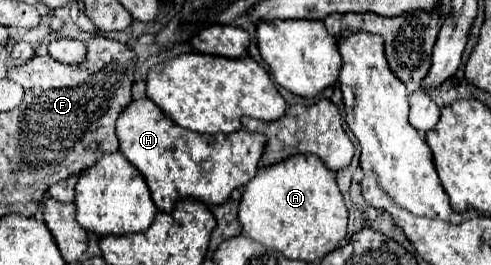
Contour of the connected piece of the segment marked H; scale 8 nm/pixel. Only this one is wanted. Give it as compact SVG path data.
M145 99L133 101L117 119L119 151L145 177L153 203L159 211L171 213L181 199L199 199L207 205L225 203L233 189L245 187L255 175L265 149L265 135L239 129L223 135L201 135L171 123L161 109Z

